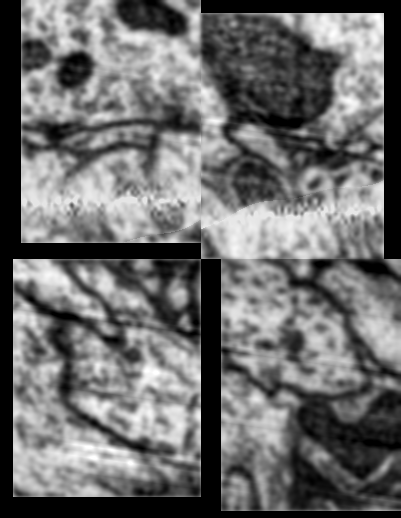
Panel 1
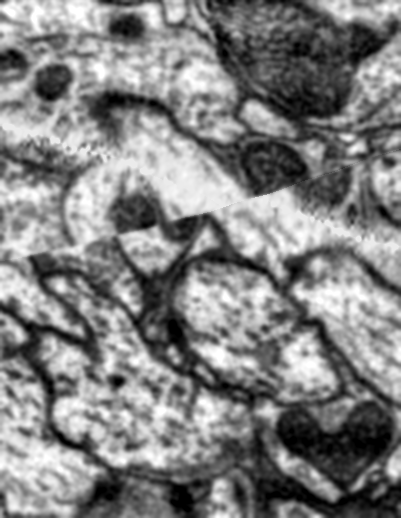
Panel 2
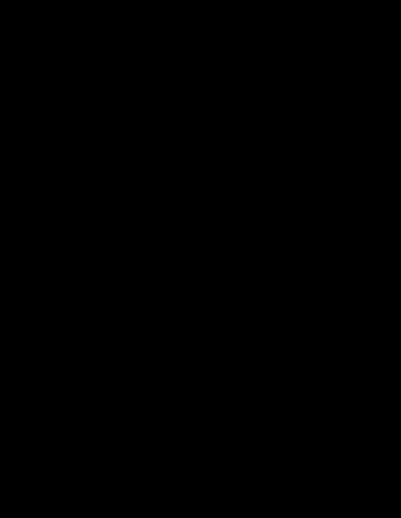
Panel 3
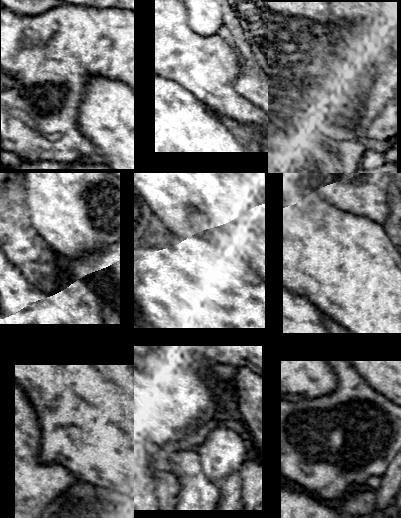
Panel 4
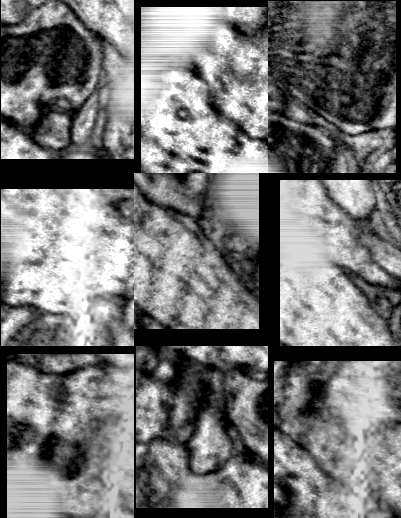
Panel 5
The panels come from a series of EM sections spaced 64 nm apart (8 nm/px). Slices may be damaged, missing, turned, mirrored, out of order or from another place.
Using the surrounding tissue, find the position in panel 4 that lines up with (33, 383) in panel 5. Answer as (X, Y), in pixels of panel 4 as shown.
(6, 30)

